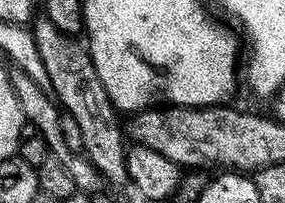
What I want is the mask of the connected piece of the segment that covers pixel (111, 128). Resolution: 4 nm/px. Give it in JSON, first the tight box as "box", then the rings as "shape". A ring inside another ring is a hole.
{"box":[32,16,129,186],"shape":[[[41,16],[32,23],[33,39],[35,48],[39,48],[39,60],[43,60],[43,68],[47,68],[47,80],[49,81],[48,89],[55,95],[60,109],[66,114],[70,114],[79,124],[82,133],[82,151],[89,158],[91,164],[97,169],[98,175],[105,178],[113,186],[126,185],[129,182],[129,173],[125,163],[127,153],[127,138],[123,133],[123,126],[117,123],[119,111],[109,99],[107,88],[103,80],[99,80],[99,72],[95,68],[93,58],[84,45],[77,43],[76,37],[70,36],[59,30],[46,16]]]}

